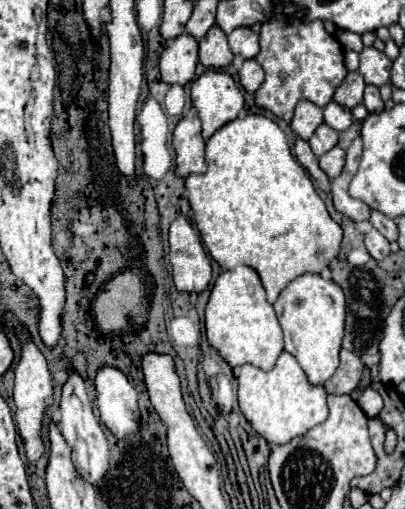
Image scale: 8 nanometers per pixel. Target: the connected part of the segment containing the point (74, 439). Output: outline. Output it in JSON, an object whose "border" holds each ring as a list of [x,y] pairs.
{"border":[[[72,366],[68,368],[68,380],[62,386],[60,412],[62,412],[60,430],[62,430],[64,438],[66,438],[66,442],[72,446],[72,462],[74,462],[76,470],[80,472],[80,476],[84,480],[88,480],[92,484],[100,484],[106,470],[108,470],[108,442],[106,442],[106,436],[102,432],[102,426],[100,426],[98,418],[94,416],[92,402],[90,402],[88,392],[86,392],[84,378]]]}

